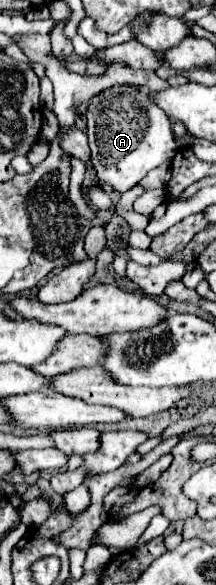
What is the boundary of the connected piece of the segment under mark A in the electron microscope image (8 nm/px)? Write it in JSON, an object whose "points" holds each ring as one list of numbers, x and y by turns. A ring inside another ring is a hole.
{"points":[[114,86,90,98,86,118,88,118,88,142,92,150,92,160,90,160,92,168,96,170,98,182,102,186,110,186,110,190,114,190,116,194,132,190,152,168,170,162,178,150,170,130,168,116,158,106,152,106,152,102,148,102,146,90,138,90,136,86]]}

